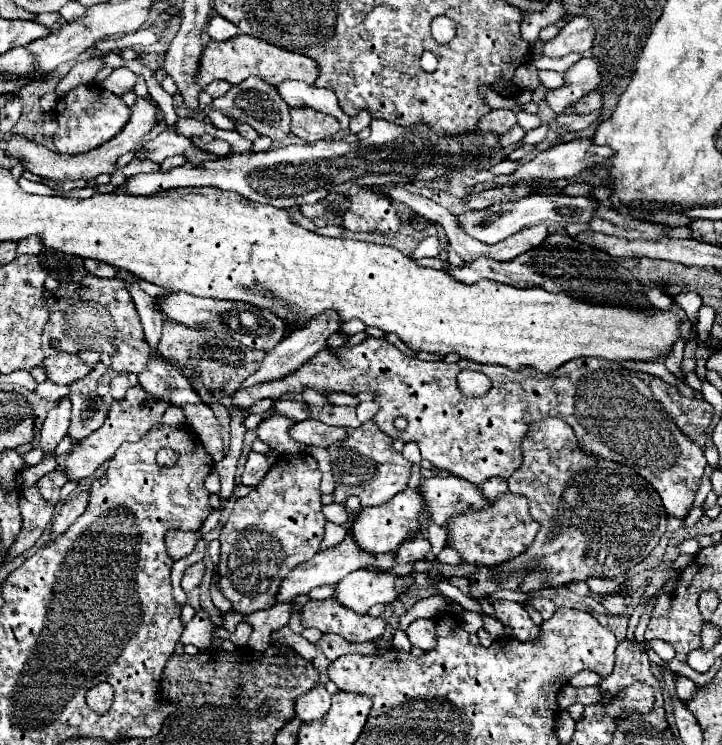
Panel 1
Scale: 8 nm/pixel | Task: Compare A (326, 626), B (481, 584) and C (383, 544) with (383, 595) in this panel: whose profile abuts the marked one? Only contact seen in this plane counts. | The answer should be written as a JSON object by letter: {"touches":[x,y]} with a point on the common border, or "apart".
{"A":{"touches":[347,607]},"B":"apart","C":"apart"}

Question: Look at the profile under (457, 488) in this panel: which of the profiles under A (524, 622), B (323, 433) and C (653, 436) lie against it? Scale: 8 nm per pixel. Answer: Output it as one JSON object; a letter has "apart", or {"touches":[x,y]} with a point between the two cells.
{"A":"apart","B":"apart","C":{"touches":[459,476]}}

